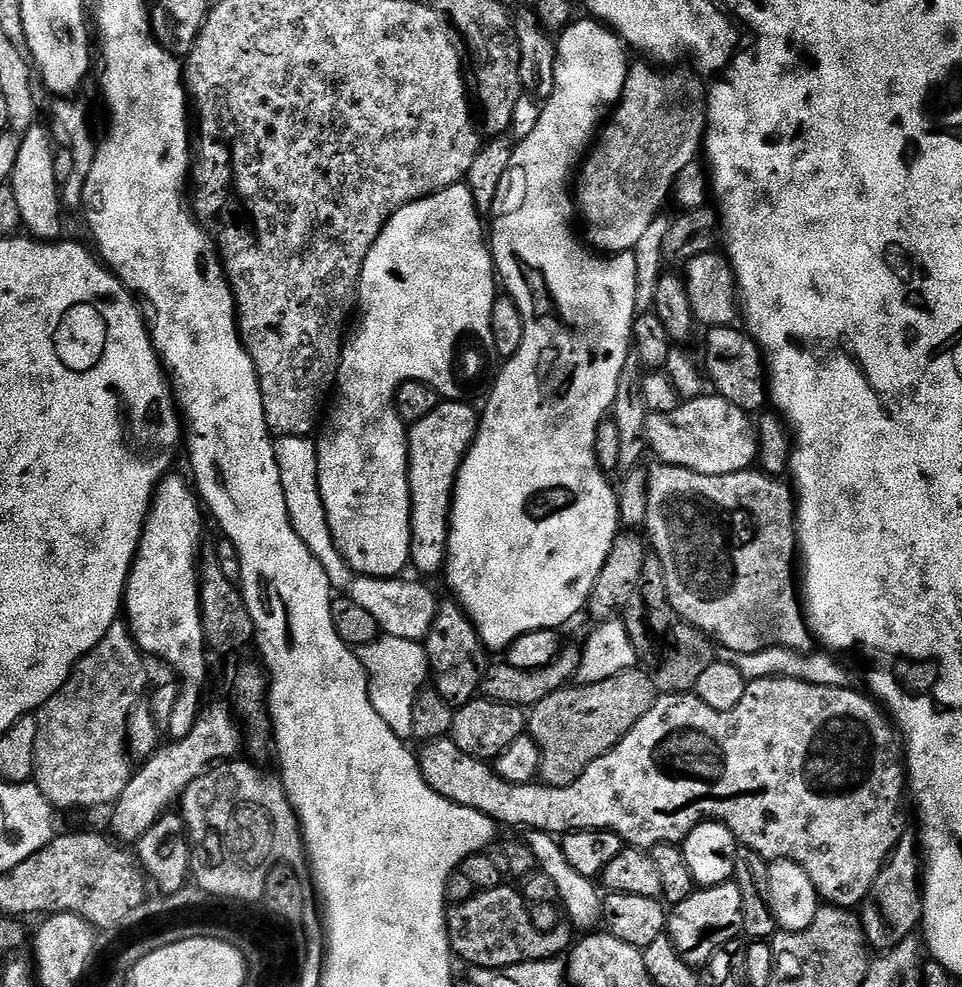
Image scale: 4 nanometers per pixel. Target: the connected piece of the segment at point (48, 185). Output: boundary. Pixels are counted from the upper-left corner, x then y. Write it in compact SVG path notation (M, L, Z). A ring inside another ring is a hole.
M37 122L30 131L20 136L18 162L14 162L10 187L21 211L21 222L29 237L41 242L56 242L60 236L60 212L62 213L62 188L56 184L56 156L52 153L52 136Z

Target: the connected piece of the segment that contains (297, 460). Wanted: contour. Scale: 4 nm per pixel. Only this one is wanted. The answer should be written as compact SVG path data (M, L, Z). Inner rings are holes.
M281 436L275 441L275 445L278 474L282 478L282 494L286 494L286 510L290 514L290 526L294 526L294 534L298 534L298 538L302 538L302 542L306 542L306 550L310 550L310 554L314 554L314 558L318 558L322 570L326 570L326 574L330 578L333 589L347 589L354 579L354 573L342 558L342 554L332 537L330 522L326 518L326 506L322 502L322 494L318 486L316 440L307 436Z

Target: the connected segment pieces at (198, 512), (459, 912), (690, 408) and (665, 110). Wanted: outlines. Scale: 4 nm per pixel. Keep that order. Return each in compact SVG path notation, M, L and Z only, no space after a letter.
M165 475L156 488L140 548L128 575L124 608L126 616L128 612L126 623L141 652L165 660L180 675L178 702L166 732L172 740L181 740L190 734L202 711L200 691L208 680L210 652L204 643L198 587L198 553L202 547L200 535L204 532L206 512L195 487L176 475Z
M539 870L531 872L522 881L522 888L527 902L507 884L501 884L488 891L477 891L466 902L453 905L449 909L448 937L453 953L459 959L461 957L475 969L502 969L528 964L530 961L557 959L569 951L574 940L571 925L561 922L552 932L540 932L534 926L529 906L557 903L556 887L550 874Z
M701 394L693 398L693 400L685 400L681 402L674 410L670 410L670 414L654 414L649 412L646 418L646 426L644 427L644 439L646 448L649 453L656 455L655 459L662 464L670 466L678 466L686 470L694 470L694 474L710 474L711 476L721 476L722 474L734 474L735 472L747 472L757 463L756 458L756 426L753 417L749 413L743 412L738 406L734 406L726 398L715 394Z
M633 63L629 67L620 102L615 105L610 119L603 125L598 139L587 153L574 184L574 203L579 219L584 219L584 228L588 231L587 243L600 254L636 249L646 226L661 215L663 208L660 207L670 200L672 184L678 174L682 174L686 166L697 163L702 152L704 129L708 124L705 81L695 71L663 76L651 68L651 63L648 64Z

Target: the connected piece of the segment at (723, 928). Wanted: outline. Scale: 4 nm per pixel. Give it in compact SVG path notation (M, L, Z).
M734 882L719 884L713 888L700 888L686 898L686 902L675 905L668 912L666 934L674 942L678 954L697 970L722 946L732 940L740 940L744 931L742 922L742 890Z

